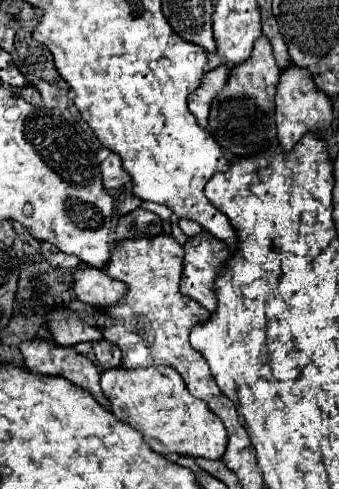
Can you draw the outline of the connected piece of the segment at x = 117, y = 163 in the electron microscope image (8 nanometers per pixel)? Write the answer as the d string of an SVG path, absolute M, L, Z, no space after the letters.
M109 154L103 162L101 162L101 180L103 180L103 188L109 190L119 190L123 188L131 178L127 176L127 172L121 166L121 158L117 154Z

